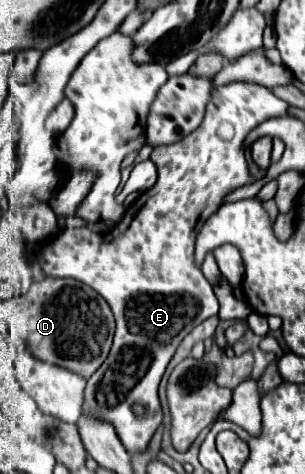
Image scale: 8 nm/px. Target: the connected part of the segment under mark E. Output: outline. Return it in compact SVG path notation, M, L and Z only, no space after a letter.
M232 82L220 86L212 92L212 100L206 106L206 116L196 128L182 140L156 146L150 154L150 160L158 168L156 184L140 194L140 198L126 210L124 218L108 232L96 234L88 228L64 228L38 256L40 268L46 276L56 278L74 278L94 288L110 306L116 332L112 340L112 348L104 364L88 378L84 390L84 408L94 416L100 416L114 424L118 438L128 448L128 452L140 452L148 446L154 430L162 422L162 408L158 400L158 384L160 378L174 356L176 346L182 338L206 318L218 314L218 300L212 290L212 284L204 278L200 268L194 264L196 230L202 228L208 216L212 216L226 200L226 196L242 186L256 182L256 178L248 170L248 162L244 156L244 140L246 136L264 120L284 116L288 104L276 98L270 88L258 84Z

